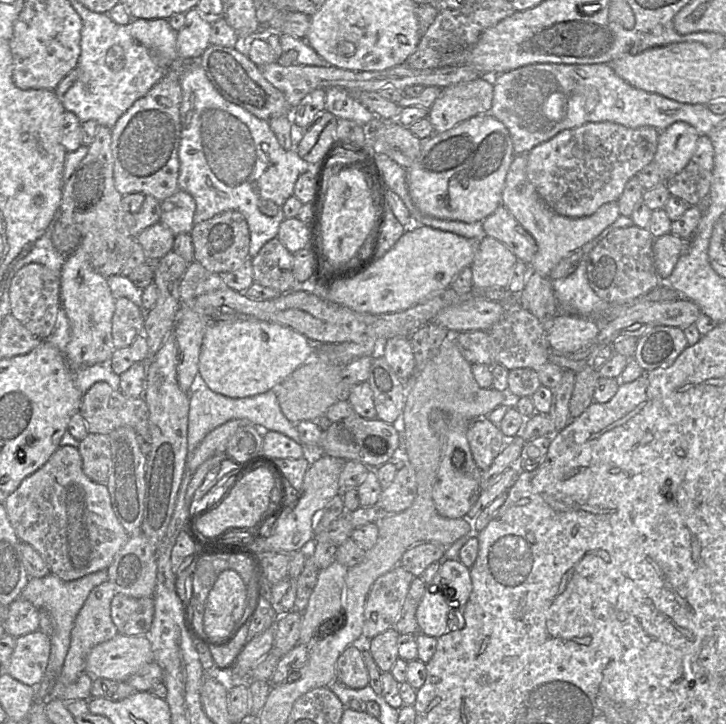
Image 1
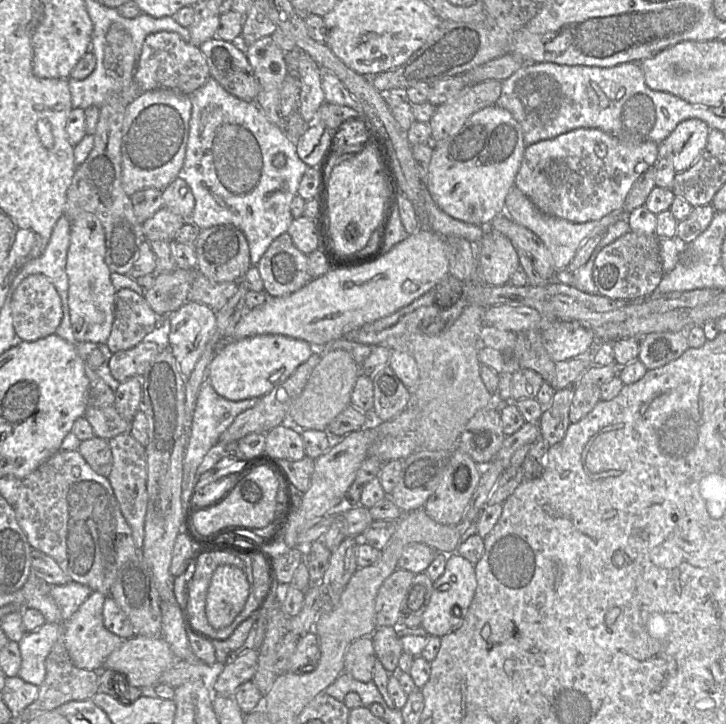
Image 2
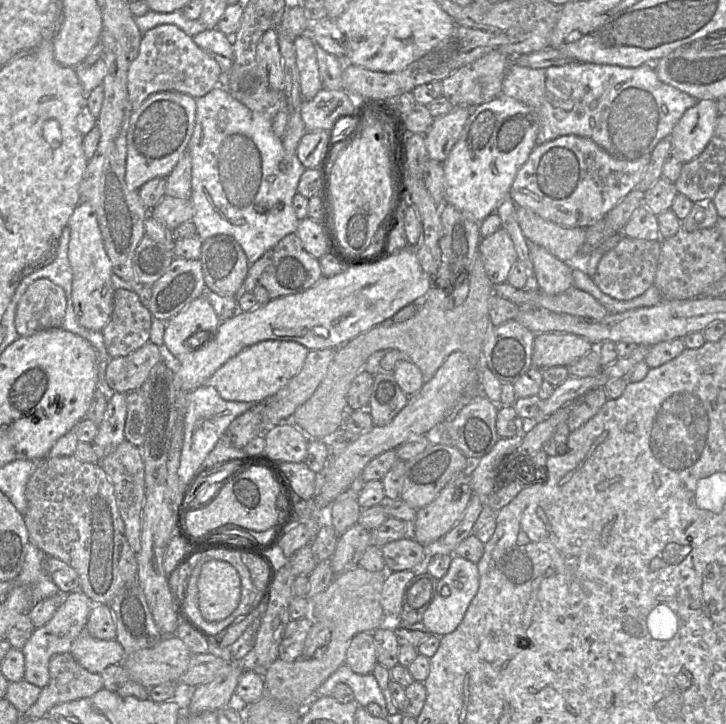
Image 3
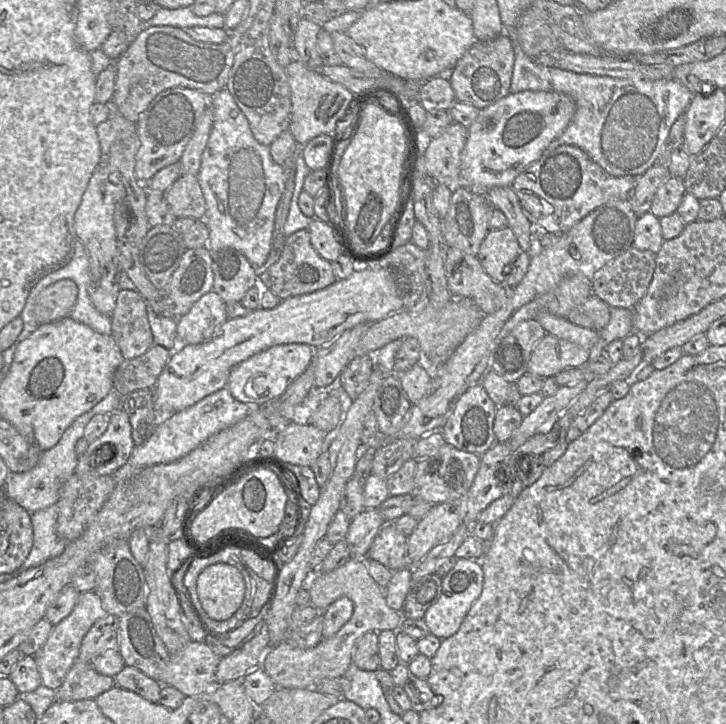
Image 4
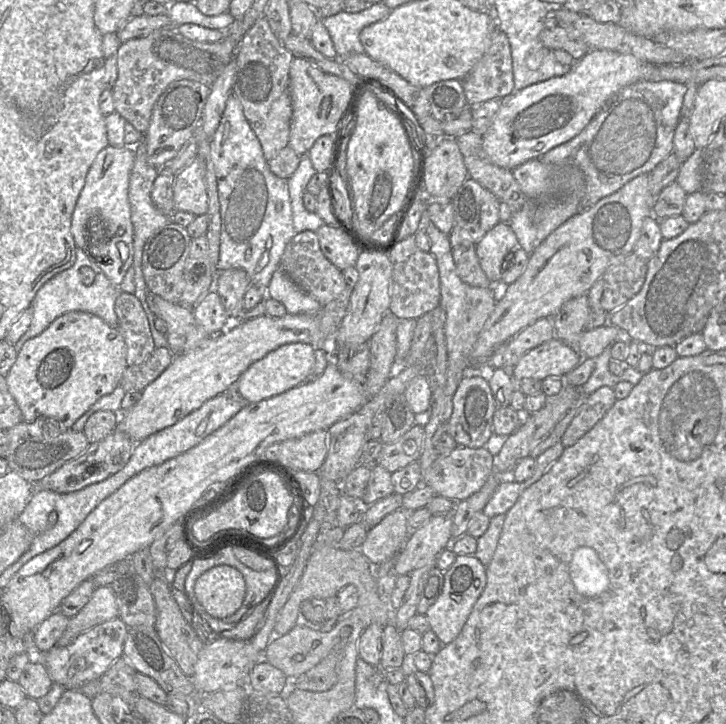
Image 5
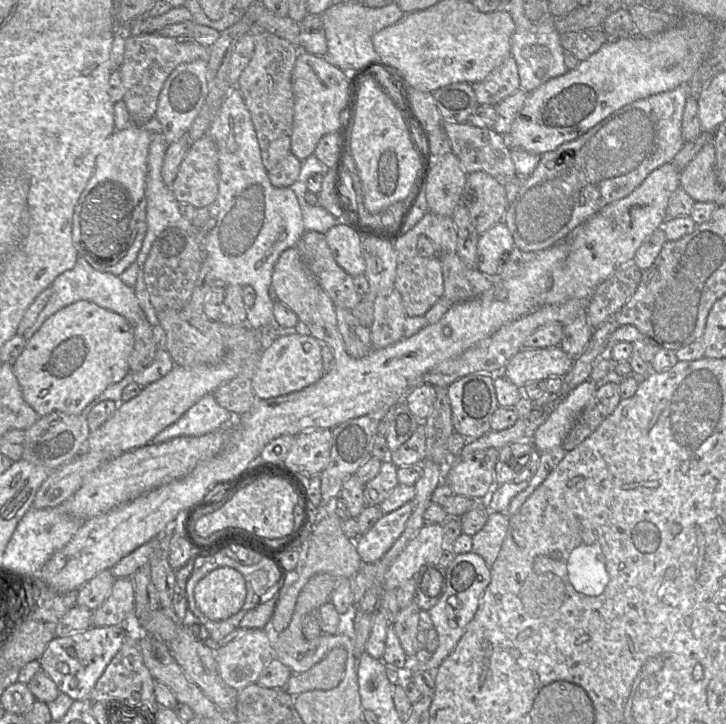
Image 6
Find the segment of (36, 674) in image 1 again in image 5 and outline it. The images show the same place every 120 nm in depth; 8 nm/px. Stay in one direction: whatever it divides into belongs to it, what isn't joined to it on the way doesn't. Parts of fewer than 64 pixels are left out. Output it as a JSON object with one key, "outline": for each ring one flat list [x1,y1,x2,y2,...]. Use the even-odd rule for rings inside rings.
{"outline":[[111,586,96,587,89,602,70,618,55,646,66,647,82,633,116,617,119,617,119,611]]}

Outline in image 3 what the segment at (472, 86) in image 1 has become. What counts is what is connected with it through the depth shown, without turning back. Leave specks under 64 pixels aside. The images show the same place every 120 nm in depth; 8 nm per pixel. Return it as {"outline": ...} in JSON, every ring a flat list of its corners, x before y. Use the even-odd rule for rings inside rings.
{"outline":[[455,106,448,114,435,117,432,126,424,135,430,159,443,163,458,141,470,115,468,106]]}

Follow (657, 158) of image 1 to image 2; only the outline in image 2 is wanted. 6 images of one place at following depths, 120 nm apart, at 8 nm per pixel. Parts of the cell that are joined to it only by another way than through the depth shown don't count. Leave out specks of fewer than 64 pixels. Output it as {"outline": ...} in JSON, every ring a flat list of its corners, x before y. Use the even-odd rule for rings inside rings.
{"outline":[[696,118,680,122,660,144,660,155,671,161,676,173,688,169,704,151,710,129]]}

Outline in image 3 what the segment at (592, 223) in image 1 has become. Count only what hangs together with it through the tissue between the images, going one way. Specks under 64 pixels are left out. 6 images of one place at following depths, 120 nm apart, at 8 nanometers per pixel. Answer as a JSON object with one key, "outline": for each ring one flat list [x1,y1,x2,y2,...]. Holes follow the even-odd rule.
{"outline":[[518,206,517,220,530,244,545,248,559,260,575,267,575,261,585,242,585,228,562,227,541,218,528,208]]}

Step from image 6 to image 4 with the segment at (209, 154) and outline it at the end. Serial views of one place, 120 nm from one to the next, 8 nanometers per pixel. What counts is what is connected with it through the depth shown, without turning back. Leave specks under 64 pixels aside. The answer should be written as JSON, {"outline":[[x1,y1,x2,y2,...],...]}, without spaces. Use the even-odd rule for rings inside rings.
{"outline":[[181,175,164,193,164,196,176,218,203,219,206,203,196,175]]}

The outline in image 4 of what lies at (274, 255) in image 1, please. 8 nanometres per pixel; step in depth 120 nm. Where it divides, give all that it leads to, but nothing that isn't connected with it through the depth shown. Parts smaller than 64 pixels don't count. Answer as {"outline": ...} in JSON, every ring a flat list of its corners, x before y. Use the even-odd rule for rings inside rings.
{"outline":[[301,229,285,239,279,259,266,271,258,270,258,283,269,289,281,301,290,297,309,294,321,290,336,281,331,263,322,258,310,242,307,229]]}

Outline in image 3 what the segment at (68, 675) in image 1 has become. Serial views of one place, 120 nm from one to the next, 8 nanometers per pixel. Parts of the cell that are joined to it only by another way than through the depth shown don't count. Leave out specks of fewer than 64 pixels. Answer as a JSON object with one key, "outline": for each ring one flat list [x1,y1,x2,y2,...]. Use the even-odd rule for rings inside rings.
{"outline":[[87,628,73,641,70,654,91,673,101,673,106,667,122,663,126,653,116,640,100,640,92,637]]}

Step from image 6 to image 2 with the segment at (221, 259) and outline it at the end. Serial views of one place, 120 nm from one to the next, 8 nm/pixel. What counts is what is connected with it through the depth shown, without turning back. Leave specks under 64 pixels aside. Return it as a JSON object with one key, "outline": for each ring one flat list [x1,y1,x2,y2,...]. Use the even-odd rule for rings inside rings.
{"outline":[[214,78,189,95,192,110,189,135,181,175,190,187,195,205,188,221,199,230,220,224,232,224,245,235,250,263,256,266,269,245,288,230,290,206,307,166,298,156,296,145,285,131,270,122,255,102,239,99,227,92],[283,153,286,158,281,168,273,166,273,157]]}

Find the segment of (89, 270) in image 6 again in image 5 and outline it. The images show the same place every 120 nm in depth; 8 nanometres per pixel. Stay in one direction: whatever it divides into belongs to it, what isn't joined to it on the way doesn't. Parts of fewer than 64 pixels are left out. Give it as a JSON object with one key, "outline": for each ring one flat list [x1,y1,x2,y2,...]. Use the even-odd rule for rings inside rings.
{"outline":[[76,247,76,260,72,267,58,273,48,280,36,293,32,305,32,321,25,334,14,344,19,352,23,344,41,334,56,318,71,311,82,311,96,315,108,325,117,328,115,302,120,294,120,288,113,285,101,268,79,247],[82,267,89,267,95,273,95,280,91,285,85,285,80,277]]}

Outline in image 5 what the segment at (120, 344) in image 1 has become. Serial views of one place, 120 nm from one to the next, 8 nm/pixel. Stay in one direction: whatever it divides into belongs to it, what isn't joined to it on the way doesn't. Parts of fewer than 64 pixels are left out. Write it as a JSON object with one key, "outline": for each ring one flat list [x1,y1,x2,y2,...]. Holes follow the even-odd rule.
{"outline":[[120,292,115,302,117,329,127,346,127,365,143,363,156,348,145,310,134,295]]}

